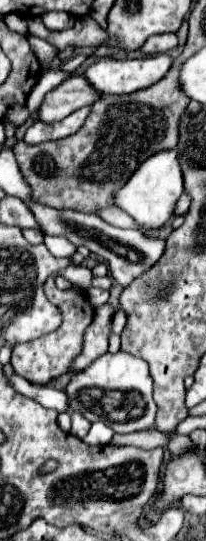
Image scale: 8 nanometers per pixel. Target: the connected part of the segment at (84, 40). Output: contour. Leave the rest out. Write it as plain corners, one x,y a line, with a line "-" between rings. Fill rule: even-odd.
30,17
28,19
28,31
52,45
56,45
60,51
68,45
74,47
98,47
106,41
106,31
100,29
100,25
92,17
82,17
76,19
72,29
66,31
50,31
44,27
40,17

